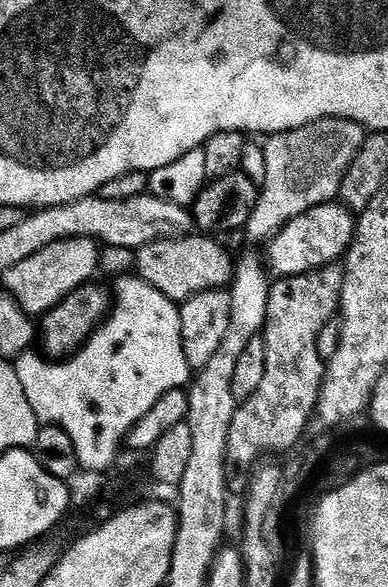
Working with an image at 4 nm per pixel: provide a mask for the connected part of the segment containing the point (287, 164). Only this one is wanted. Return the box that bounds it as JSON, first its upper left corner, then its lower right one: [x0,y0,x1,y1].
[244,119,367,244]

